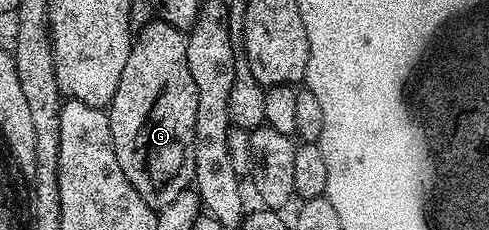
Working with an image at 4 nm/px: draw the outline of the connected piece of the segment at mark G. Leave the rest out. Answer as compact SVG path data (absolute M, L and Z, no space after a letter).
M155 18L143 30L132 37L127 66L123 66L123 78L115 90L115 98L107 109L113 153L123 166L123 174L131 186L154 210L166 208L179 194L194 183L195 174L195 110L199 110L199 98L195 90L195 78L187 66L186 33L180 28Z

